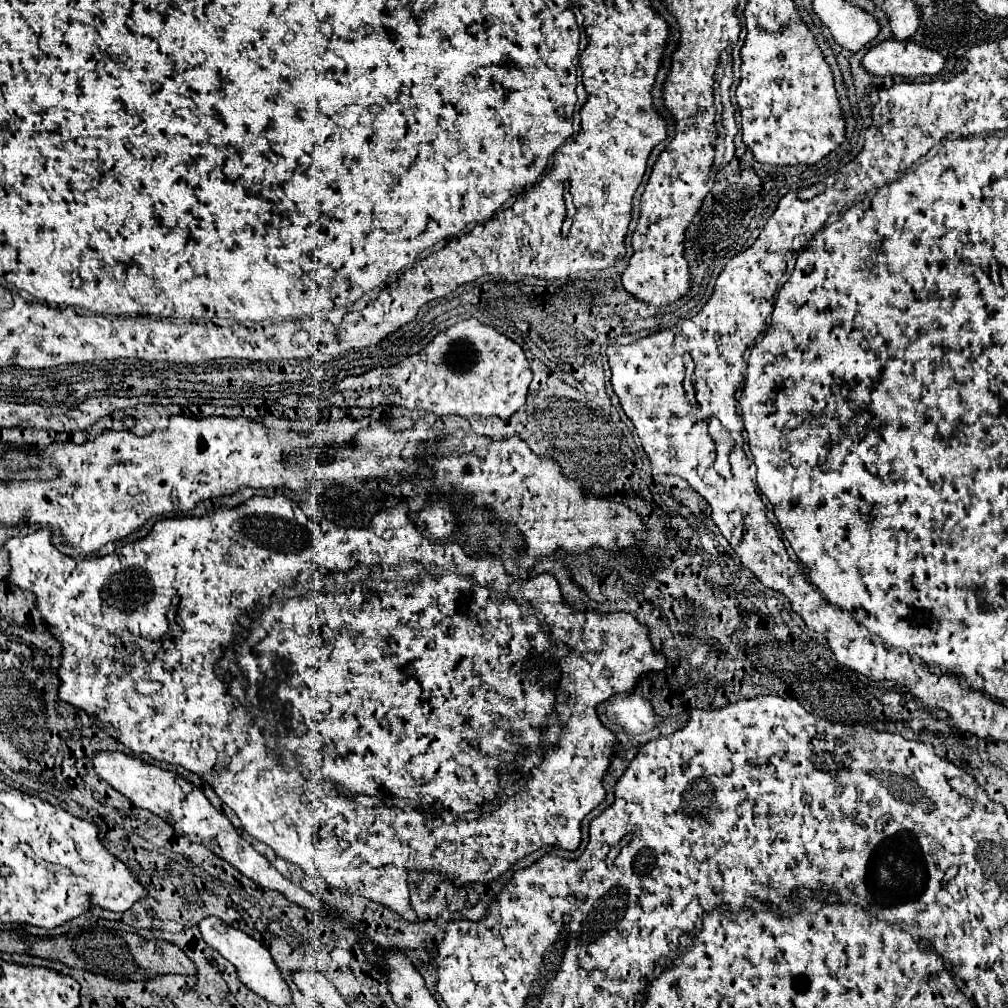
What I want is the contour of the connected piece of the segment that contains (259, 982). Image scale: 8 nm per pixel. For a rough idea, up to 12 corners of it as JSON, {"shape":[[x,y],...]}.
{"shape":[[203,918],[203,940],[271,1004],[289,988],[269,950],[221,918]]}

